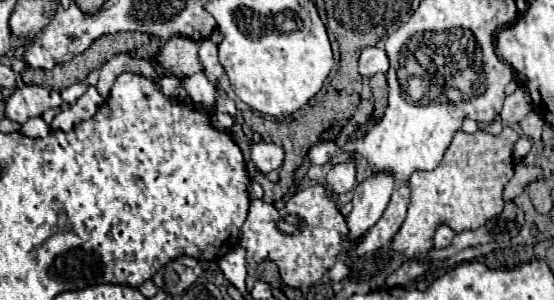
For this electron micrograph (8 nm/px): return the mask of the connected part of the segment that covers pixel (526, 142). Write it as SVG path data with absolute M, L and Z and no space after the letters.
M522 136L518 142L516 142L516 146L514 146L514 158L516 160L522 160L528 152L530 152L530 148L532 148L532 142L530 142L530 138L526 138L526 136Z

